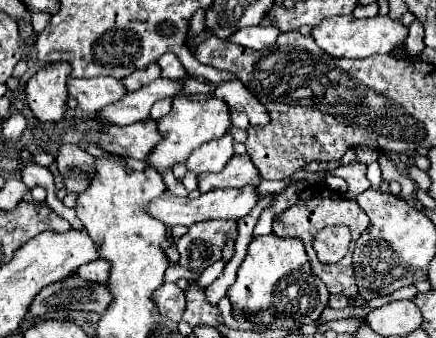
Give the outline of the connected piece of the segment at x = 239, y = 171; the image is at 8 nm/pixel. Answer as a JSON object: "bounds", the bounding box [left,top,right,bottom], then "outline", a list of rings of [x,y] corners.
{"bounds":[198,155,261,193],"outline":[[[234,155],[220,173],[202,173],[198,177],[198,191],[206,193],[212,189],[240,188],[249,183],[258,186],[261,180],[248,155]]]}

